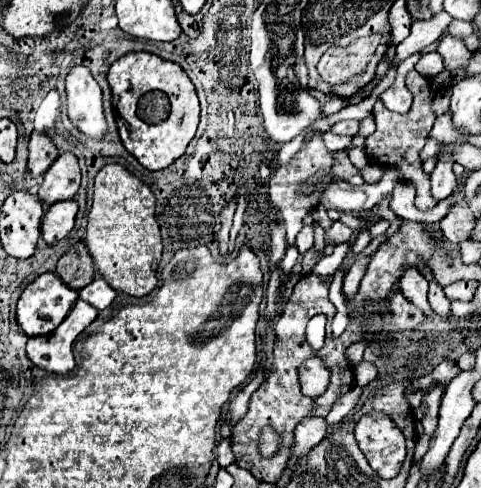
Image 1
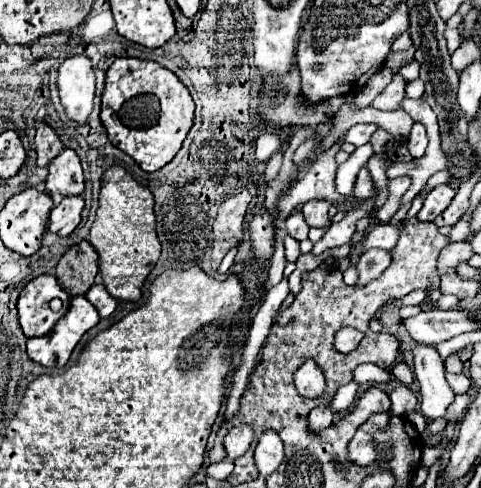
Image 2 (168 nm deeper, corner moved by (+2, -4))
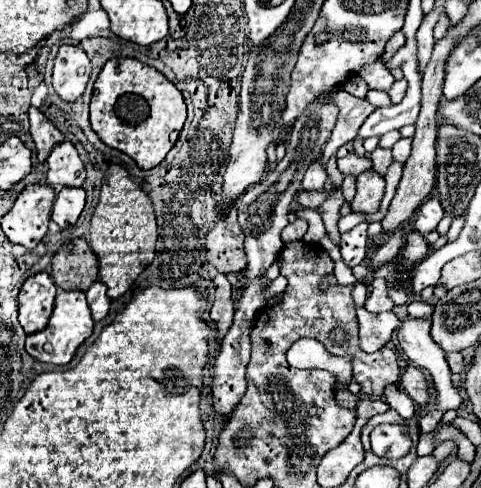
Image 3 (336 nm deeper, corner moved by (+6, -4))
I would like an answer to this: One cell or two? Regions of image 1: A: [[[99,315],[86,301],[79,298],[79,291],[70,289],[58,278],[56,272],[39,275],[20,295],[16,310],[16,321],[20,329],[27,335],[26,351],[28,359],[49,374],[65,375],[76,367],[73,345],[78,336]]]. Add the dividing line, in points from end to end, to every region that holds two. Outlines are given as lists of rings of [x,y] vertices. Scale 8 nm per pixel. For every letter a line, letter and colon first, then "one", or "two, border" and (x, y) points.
A: two, border (79, 298), (66, 316), (52, 330), (46, 334), (29, 338)

